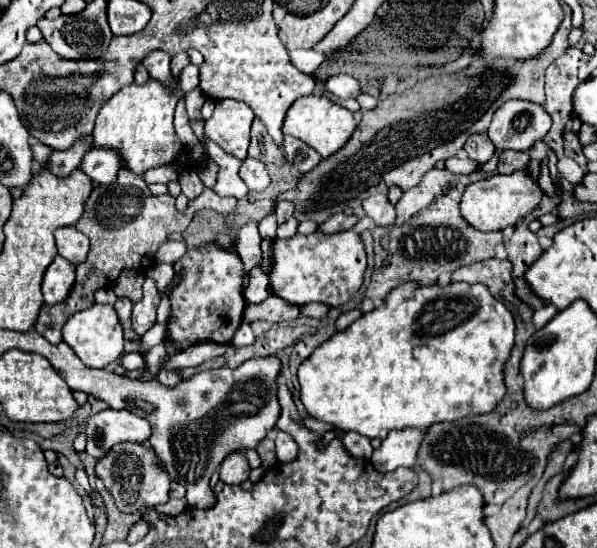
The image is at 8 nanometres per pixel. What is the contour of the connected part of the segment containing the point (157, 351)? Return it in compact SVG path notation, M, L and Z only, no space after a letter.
M158 344L158 346L154 346L148 354L146 354L146 364L150 366L148 368L148 374L144 374L140 380L142 382L148 382L148 380L154 380L156 376L158 376L158 372L160 372L160 364L166 360L166 348L164 348L164 344Z

